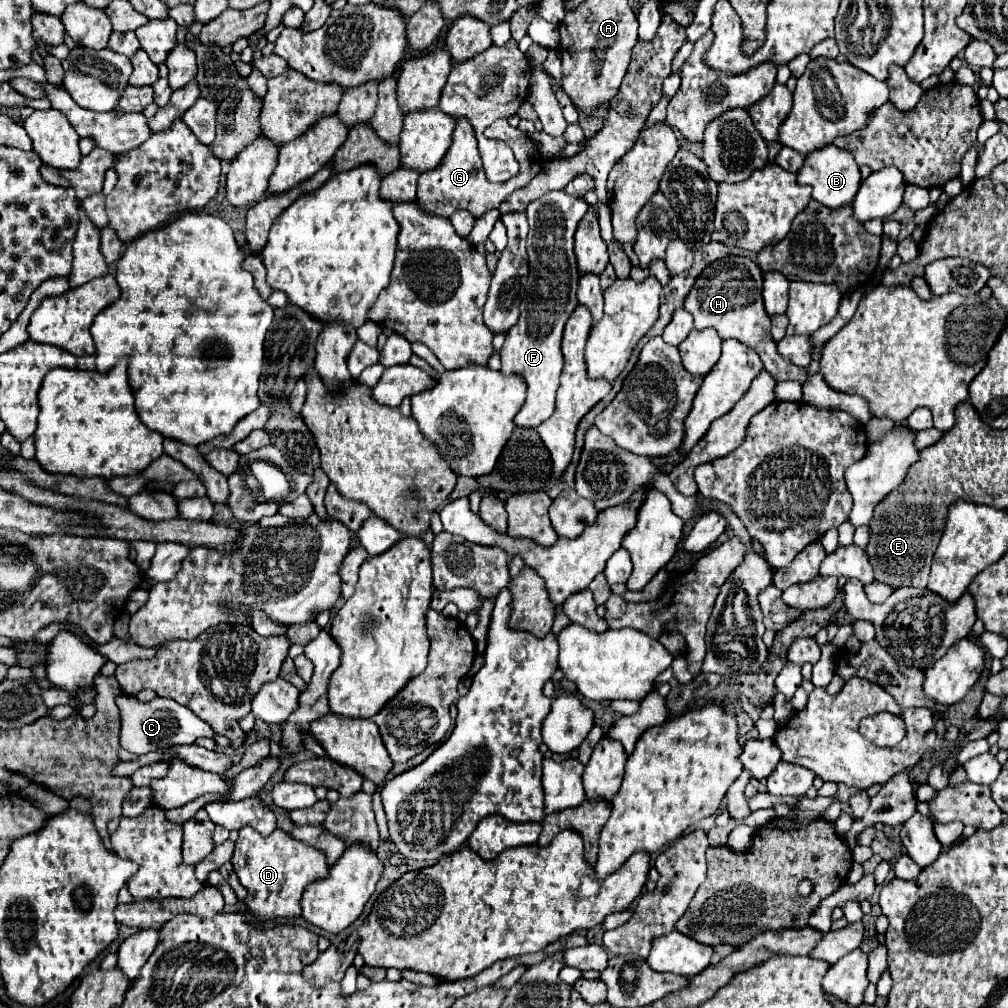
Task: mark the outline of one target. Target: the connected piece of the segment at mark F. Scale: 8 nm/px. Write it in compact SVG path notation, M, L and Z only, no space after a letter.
M549 192L543 198L535 200L527 208L529 218L529 236L527 236L527 254L529 254L529 282L527 292L521 302L521 318L509 330L503 350L501 350L501 372L503 374L519 374L527 384L527 402L515 416L515 426L519 428L537 428L545 422L555 410L555 392L559 388L559 374L563 370L561 356L561 334L567 318L577 308L577 264L573 254L573 236L579 220L587 212L587 202L583 198L569 196L567 192Z

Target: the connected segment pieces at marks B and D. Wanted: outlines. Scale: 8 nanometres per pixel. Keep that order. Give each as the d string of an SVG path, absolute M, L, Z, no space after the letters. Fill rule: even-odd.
M829 144L823 150L815 150L807 156L803 168L797 174L797 182L809 184L813 188L813 200L817 200L819 204L823 204L827 208L841 208L841 206L853 202L857 188L861 186L861 172L859 172L859 166L855 164L851 152Z
M247 826L239 830L239 840L235 842L231 864L241 886L247 890L245 906L257 916L259 922L299 916L299 900L305 888L313 880L321 880L329 872L329 866L321 852L287 836L283 830L275 830L271 836L265 838Z

